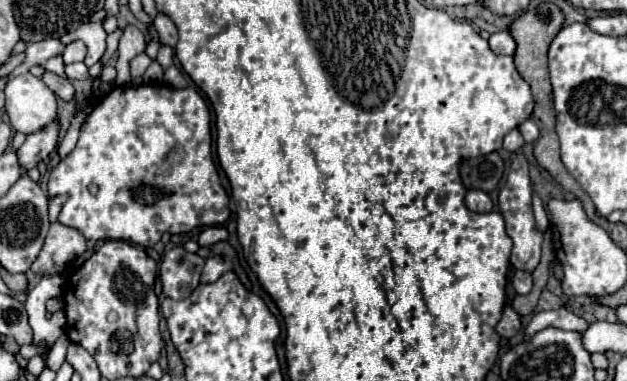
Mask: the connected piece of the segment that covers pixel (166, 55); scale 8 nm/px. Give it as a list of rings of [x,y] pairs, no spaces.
[[[162,45],[162,47],[160,47],[160,51],[158,51],[156,61],[162,65],[162,69],[168,69],[168,67],[172,65],[172,57],[174,57],[174,49],[172,49],[172,47]]]

